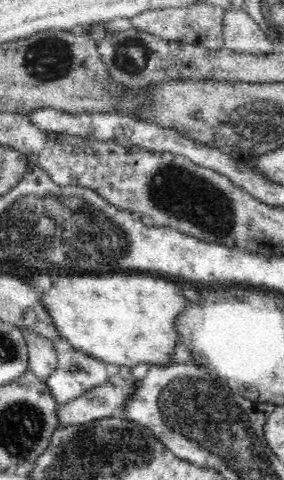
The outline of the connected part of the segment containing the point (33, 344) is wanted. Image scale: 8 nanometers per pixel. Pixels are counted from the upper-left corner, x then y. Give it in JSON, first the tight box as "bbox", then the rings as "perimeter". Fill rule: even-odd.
{"bbox":[24,328,57,383],"perimeter":[[[26,328],[24,338],[27,342],[28,368],[42,381],[46,383],[48,376],[54,372],[57,366],[56,347],[47,338],[40,336]]]}

